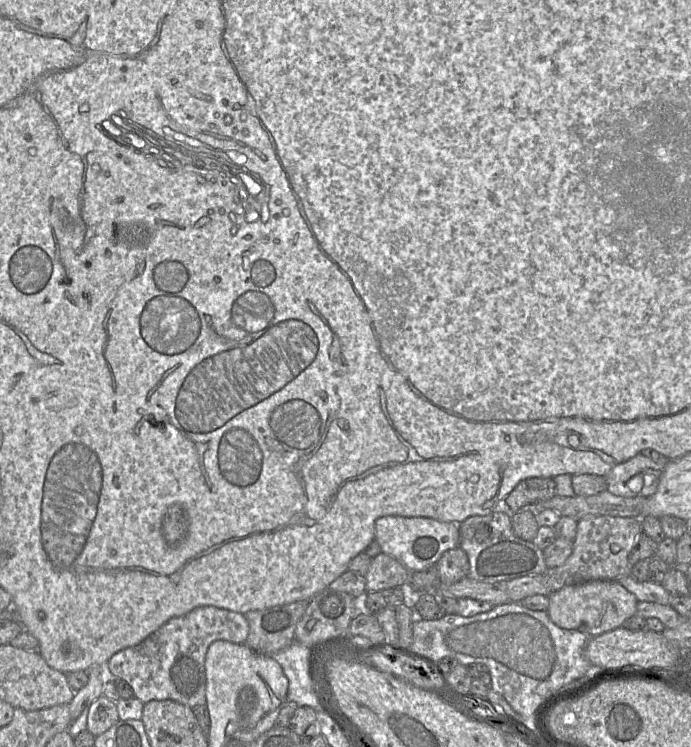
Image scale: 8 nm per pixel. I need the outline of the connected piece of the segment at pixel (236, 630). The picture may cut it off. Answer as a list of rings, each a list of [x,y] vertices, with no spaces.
[[[215,606],[198,607],[183,616],[172,618],[140,644],[115,653],[102,667],[102,673],[105,677],[127,682],[133,690],[134,698],[143,704],[152,700],[172,700],[193,708],[206,704],[205,657],[208,647],[217,640],[245,644],[248,634],[249,624],[244,614]]]

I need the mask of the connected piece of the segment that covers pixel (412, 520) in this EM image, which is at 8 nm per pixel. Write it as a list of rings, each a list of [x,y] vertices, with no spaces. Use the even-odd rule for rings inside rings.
[[[389,515],[376,520],[375,539],[383,553],[394,557],[411,572],[417,572],[436,565],[443,553],[459,547],[460,529],[458,524],[433,518]]]

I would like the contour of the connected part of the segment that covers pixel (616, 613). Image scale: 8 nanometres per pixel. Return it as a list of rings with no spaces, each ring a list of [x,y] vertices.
[[[592,580],[567,585],[549,596],[547,613],[558,627],[577,630],[595,637],[622,627],[625,620],[636,614],[639,600],[617,580]]]

